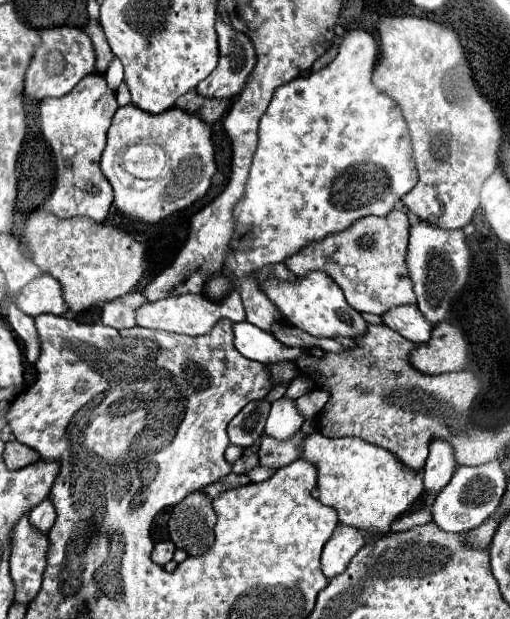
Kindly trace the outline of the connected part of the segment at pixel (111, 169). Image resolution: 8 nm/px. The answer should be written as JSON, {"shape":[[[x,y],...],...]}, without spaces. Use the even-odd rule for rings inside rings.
{"shape":[[[135,105],[119,107],[113,123],[107,131],[107,147],[101,157],[101,173],[113,187],[113,207],[115,211],[133,223],[155,225],[165,217],[189,207],[193,201],[203,197],[211,185],[215,173],[213,161],[213,141],[211,127],[203,123],[197,115],[189,115],[181,109],[167,109],[159,115],[151,115]],[[137,143],[159,145],[169,157],[169,171],[157,179],[137,179],[123,169],[123,153],[127,147]]]}

